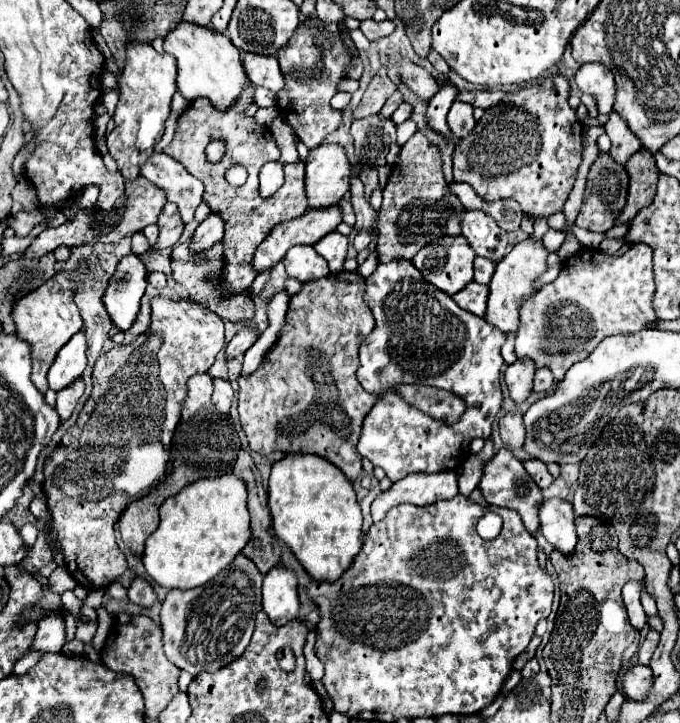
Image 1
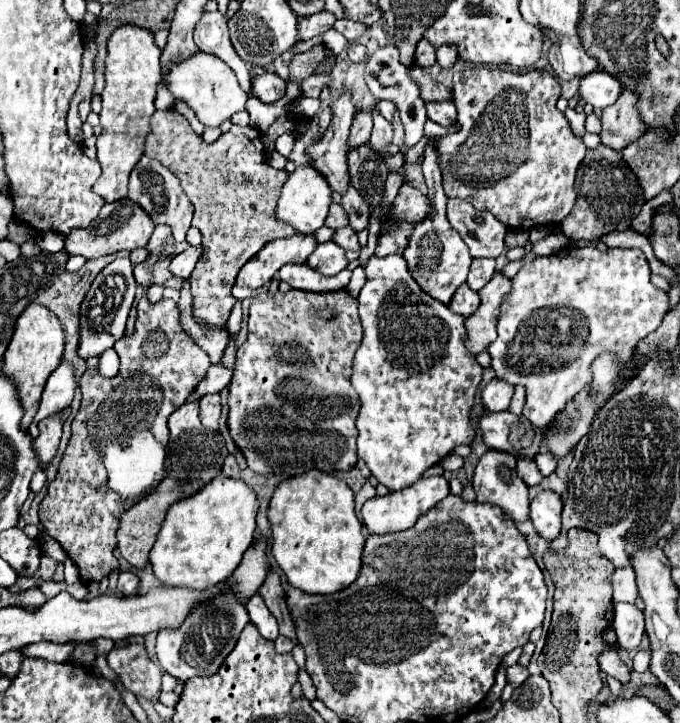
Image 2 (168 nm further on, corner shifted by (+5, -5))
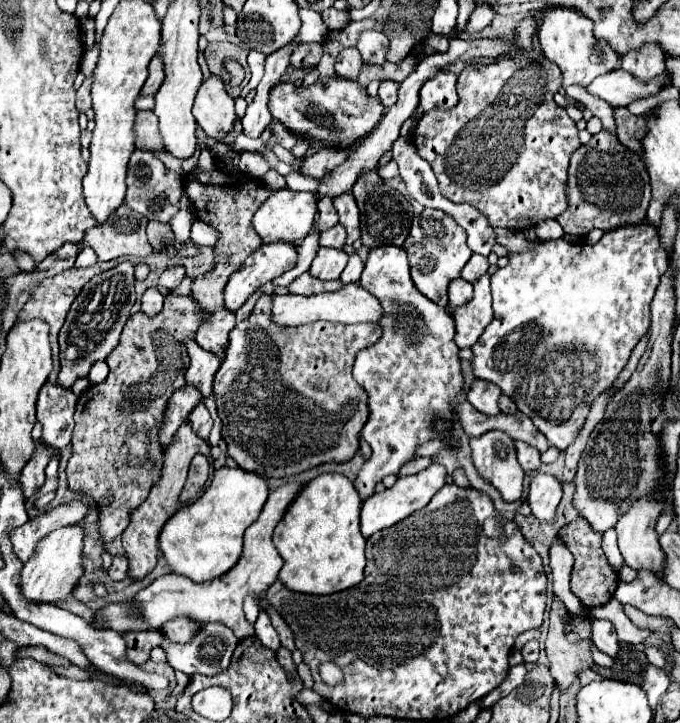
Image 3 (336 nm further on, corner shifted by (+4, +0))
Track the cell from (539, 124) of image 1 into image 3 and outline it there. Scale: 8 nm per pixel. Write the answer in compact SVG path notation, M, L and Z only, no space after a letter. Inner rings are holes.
M503 59L499 63L491 63L491 65L483 65L483 63L475 63L475 65L467 65L459 79L457 79L457 95L459 95L459 103L455 105L455 109L449 111L431 111L431 113L423 113L423 117L419 119L417 129L411 135L413 145L417 147L417 153L431 165L437 181L439 181L439 191L451 199L451 201L467 201L471 205L475 205L481 213L487 213L491 225L495 227L507 227L513 231L523 231L529 227L535 227L539 221L545 219L557 219L565 209L567 209L567 169L569 169L569 159L571 155L581 147L579 137L577 137L577 127L575 121L567 115L567 111L563 107L559 107L553 101L553 89L551 83L555 83L553 87L559 87L561 83L561 73L557 69L557 65L551 65L547 59Z

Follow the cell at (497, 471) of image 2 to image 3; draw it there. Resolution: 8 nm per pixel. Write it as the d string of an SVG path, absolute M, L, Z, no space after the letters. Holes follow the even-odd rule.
M499 431L471 439L473 465L481 477L491 483L507 503L515 503L523 493L523 469L517 465L515 443Z

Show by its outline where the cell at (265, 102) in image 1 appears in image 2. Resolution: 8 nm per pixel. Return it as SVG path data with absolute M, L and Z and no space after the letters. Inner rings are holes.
M198 52L192 58L174 64L168 74L168 90L176 100L184 100L204 126L220 126L234 112L244 110L244 102L248 100L248 94L244 94L238 86L236 74L230 70L230 66L206 52Z

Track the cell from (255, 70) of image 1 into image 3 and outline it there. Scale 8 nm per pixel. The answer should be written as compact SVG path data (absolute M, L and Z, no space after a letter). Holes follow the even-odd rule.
M321 77L309 87L309 97L293 83L277 83L269 93L269 111L275 121L283 123L295 135L313 141L321 139L325 145L353 145L357 139L369 135L385 113L381 101L369 97L365 87L359 87L357 81L339 81L339 77Z

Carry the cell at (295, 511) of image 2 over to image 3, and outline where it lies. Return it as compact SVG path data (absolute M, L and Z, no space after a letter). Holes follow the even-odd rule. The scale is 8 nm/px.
M323 473L303 485L273 533L273 545L285 561L279 579L291 591L311 595L329 595L361 583L365 537L359 531L359 511L355 485L341 473Z

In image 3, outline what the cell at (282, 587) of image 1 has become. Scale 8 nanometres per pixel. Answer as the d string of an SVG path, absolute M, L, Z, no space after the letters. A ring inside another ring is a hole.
M259 611L259 617L257 617L257 621L255 621L255 635L259 637L259 641L261 641L265 647L269 647L269 649L273 649L273 651L279 649L277 631L273 629L271 619L269 619L269 615L267 615L265 611Z

